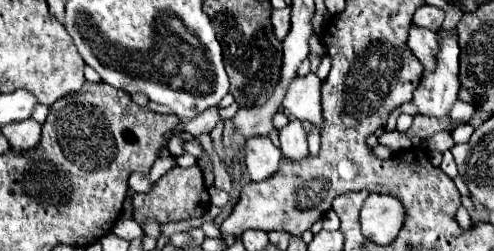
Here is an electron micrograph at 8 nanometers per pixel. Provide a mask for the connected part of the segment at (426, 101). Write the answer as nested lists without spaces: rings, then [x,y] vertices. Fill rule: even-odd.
[[[438,30],[438,54],[436,68],[426,70],[416,92],[414,104],[418,114],[424,116],[448,116],[450,106],[458,98],[460,82],[458,82],[458,36],[452,30]]]

